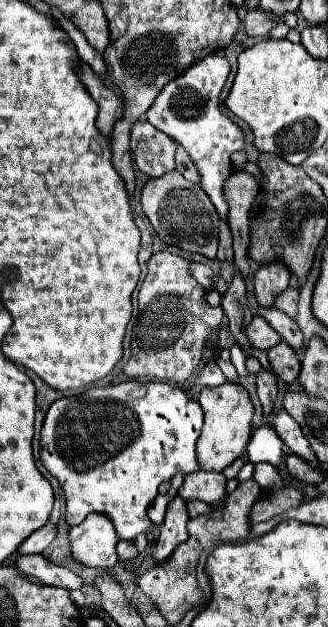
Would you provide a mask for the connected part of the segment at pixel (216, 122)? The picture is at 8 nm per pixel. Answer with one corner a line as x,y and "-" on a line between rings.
210,54
190,66
182,76
168,82
146,112
146,120
152,126
180,142
186,152
190,152
190,158
194,164
198,164
198,172
202,176
202,190
210,196
212,204
224,220
228,218
228,204
222,196
222,186
224,180
234,172
230,154
244,148
242,130
220,110
218,96
226,84
228,74
228,60
222,54

